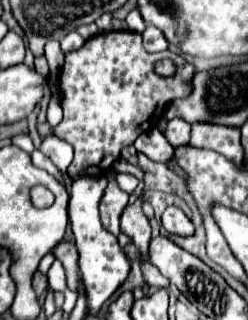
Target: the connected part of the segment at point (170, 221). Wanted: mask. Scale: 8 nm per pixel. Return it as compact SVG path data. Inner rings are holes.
M169 206L163 216L161 216L161 226L169 232L169 234L177 234L177 236L193 236L195 228L193 222L175 206Z

